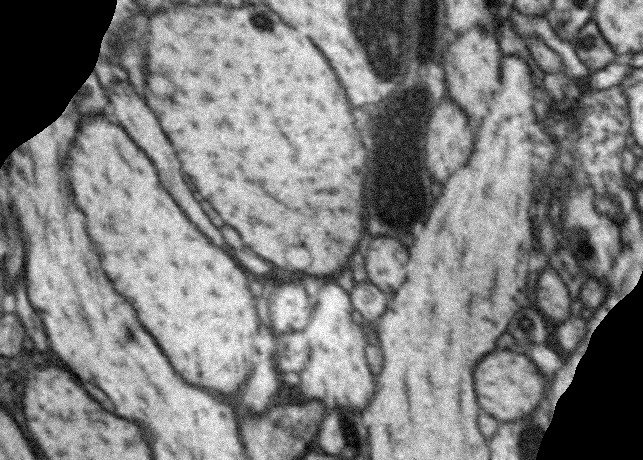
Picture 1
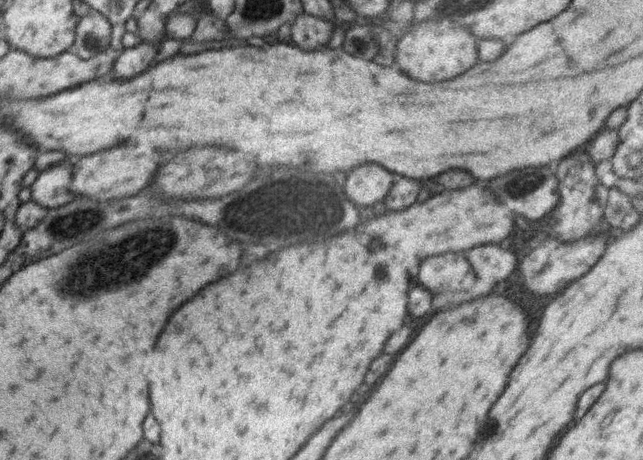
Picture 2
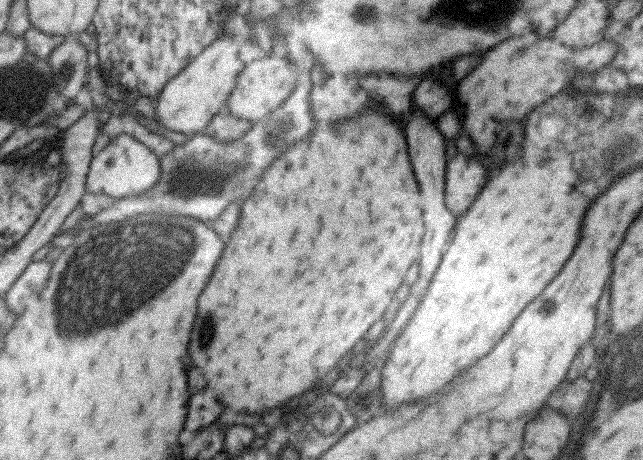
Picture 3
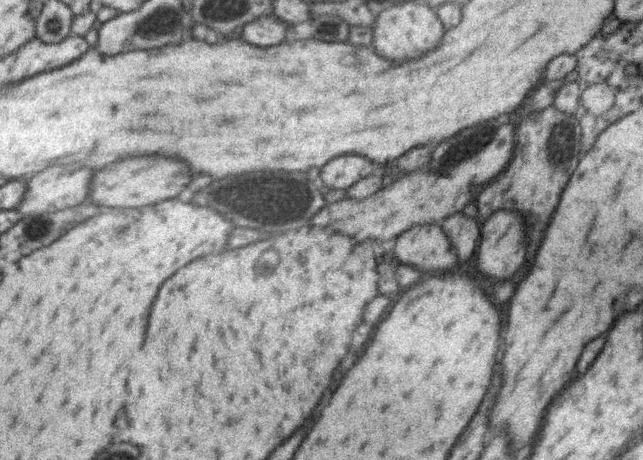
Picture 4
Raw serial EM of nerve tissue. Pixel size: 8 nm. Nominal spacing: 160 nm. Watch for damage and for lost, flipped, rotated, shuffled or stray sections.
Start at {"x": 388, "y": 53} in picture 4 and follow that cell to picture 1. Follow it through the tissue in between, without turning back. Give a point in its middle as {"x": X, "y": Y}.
{"x": 508, "y": 384}

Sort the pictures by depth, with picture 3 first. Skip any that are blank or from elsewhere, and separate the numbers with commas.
3, 1, 2, 4

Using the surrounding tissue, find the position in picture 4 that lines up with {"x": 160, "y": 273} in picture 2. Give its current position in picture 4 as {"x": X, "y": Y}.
{"x": 145, "y": 253}

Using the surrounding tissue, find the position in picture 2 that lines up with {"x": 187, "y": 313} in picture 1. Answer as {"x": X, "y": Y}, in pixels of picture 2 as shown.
{"x": 481, "y": 356}

